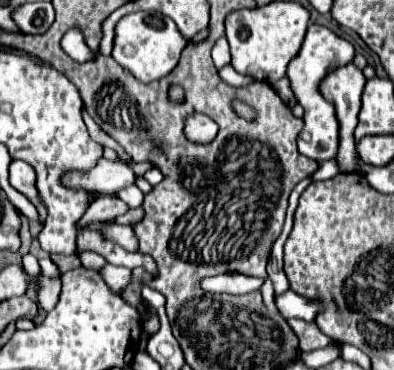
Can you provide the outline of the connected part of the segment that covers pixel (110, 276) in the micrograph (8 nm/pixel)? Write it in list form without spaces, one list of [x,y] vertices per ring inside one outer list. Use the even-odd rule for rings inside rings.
[[[105,263],[101,269],[99,269],[103,281],[111,287],[111,291],[115,293],[121,293],[123,287],[129,283],[129,269],[125,267],[117,267],[117,265],[111,265],[111,263]]]

